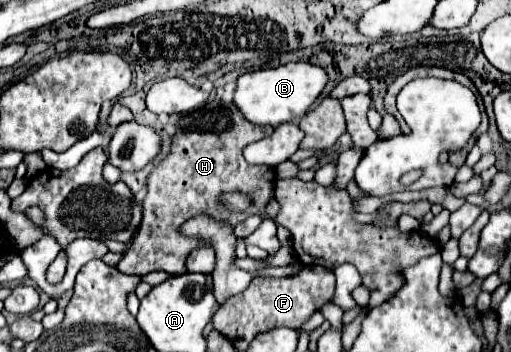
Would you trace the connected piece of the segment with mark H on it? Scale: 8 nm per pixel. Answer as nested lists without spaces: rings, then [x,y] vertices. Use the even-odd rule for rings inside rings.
[[[214,100],[200,110],[180,116],[176,128],[178,134],[172,136],[170,152],[148,174],[146,180],[148,192],[142,202],[144,206],[142,224],[132,240],[132,246],[126,250],[126,254],[116,266],[124,274],[144,276],[156,270],[164,270],[168,274],[184,274],[186,258],[192,254],[192,250],[212,246],[206,240],[180,234],[180,226],[186,220],[196,218],[200,214],[206,214],[232,228],[244,222],[250,214],[258,214],[262,220],[270,218],[266,206],[274,200],[274,184],[276,184],[274,168],[246,164],[242,148],[254,140],[270,136],[274,130],[272,126],[256,126],[248,122],[244,114],[240,114],[240,110],[236,110],[236,104],[222,104],[220,100]],[[235,191],[254,198],[250,212],[242,214],[226,212],[224,216],[220,216],[218,212],[222,206],[218,206],[218,196]]]

